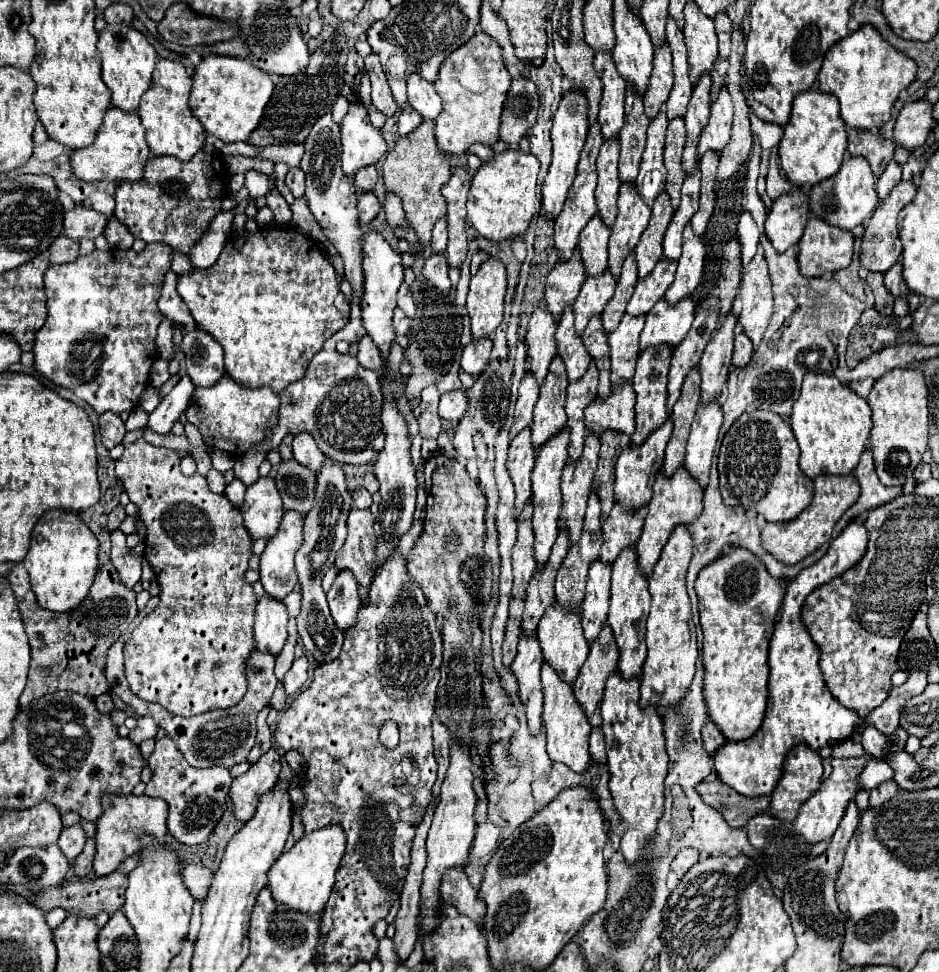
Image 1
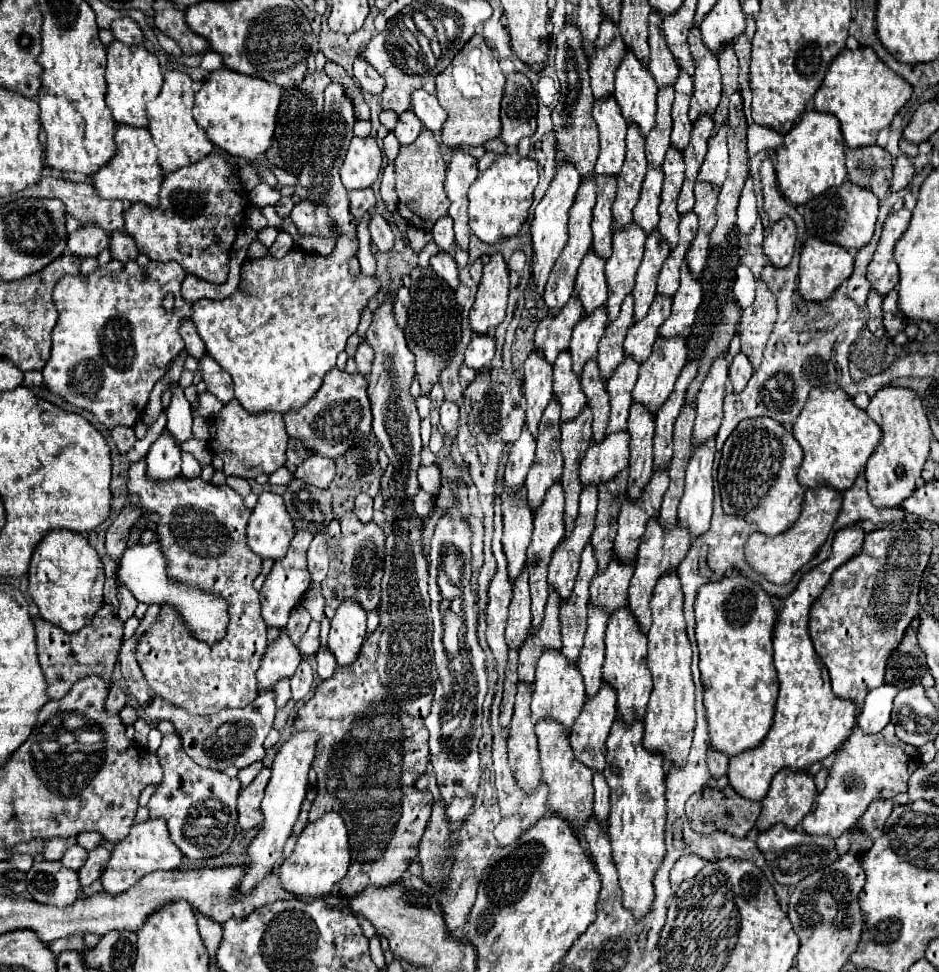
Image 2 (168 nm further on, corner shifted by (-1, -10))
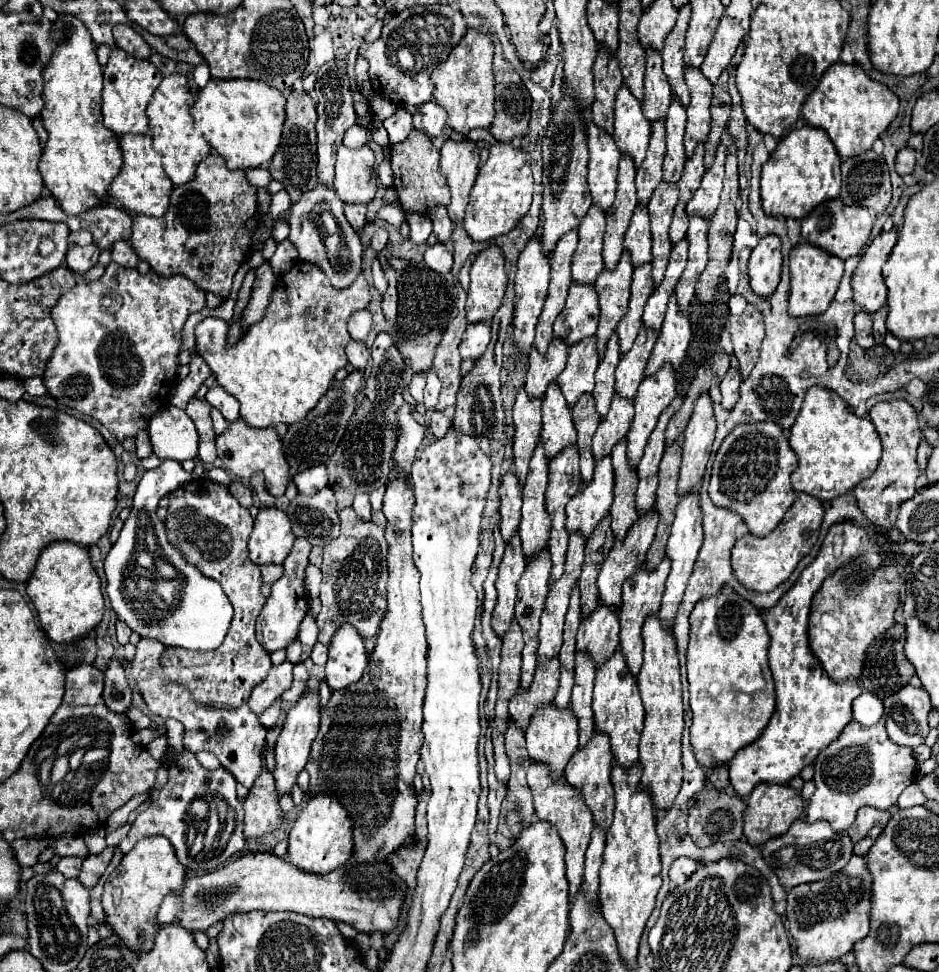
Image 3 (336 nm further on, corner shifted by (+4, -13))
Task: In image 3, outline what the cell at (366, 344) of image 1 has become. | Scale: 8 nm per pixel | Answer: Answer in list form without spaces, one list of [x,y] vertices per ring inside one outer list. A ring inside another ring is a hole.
[[[351,340],[349,346],[347,346],[347,358],[349,358],[349,364],[357,370],[365,370],[367,362],[369,362],[369,350],[363,342],[355,342]]]

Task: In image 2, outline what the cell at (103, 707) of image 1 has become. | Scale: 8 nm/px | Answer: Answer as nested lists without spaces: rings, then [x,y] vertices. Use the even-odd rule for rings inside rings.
[[[112,685],[110,687],[110,695],[106,699],[106,711],[108,713],[120,713],[120,709],[126,705],[126,693],[122,687]]]

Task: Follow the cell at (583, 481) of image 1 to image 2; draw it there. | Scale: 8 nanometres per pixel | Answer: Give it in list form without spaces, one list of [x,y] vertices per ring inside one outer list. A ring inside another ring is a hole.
[[[594,487],[582,491],[580,513],[574,531],[564,543],[558,545],[558,549],[552,555],[550,569],[548,569],[548,583],[550,589],[558,591],[560,601],[566,601],[574,587],[574,579],[578,575],[578,565],[580,565],[580,553],[588,545],[590,535],[594,531],[596,503],[598,503],[598,491]]]

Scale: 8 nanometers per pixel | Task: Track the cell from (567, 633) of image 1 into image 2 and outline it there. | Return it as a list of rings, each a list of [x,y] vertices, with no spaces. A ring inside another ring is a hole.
[[[544,651],[542,659],[538,661],[538,667],[536,667],[536,681],[534,681],[534,691],[532,691],[534,725],[540,723],[542,719],[554,719],[562,725],[562,729],[566,733],[570,733],[574,727],[574,719],[578,719],[578,715],[582,711],[584,701],[586,701],[584,681],[582,681],[578,667],[568,663],[560,651]]]

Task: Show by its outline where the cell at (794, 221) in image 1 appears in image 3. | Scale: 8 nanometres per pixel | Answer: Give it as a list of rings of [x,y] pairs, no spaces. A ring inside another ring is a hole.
[[[767,234],[753,248],[749,258],[749,280],[751,288],[759,296],[769,296],[781,276],[781,240],[775,234]]]

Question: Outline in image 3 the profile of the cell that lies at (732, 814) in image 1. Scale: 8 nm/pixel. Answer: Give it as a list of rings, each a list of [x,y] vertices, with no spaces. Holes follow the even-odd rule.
[[[703,788],[689,800],[689,818],[687,828],[689,836],[697,846],[709,846],[713,842],[735,842],[743,836],[743,822],[745,822],[745,802],[739,796],[729,796],[721,790]]]

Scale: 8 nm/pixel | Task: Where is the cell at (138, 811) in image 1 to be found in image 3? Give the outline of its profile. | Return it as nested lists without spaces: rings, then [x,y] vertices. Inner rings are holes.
[[[155,834],[137,842],[133,850],[123,856],[119,866],[105,882],[103,910],[113,932],[117,932],[133,952],[149,950],[149,946],[153,946],[153,934],[157,932],[155,926],[157,908],[161,900],[167,896],[167,892],[179,890],[183,882],[185,882],[185,866],[177,862],[175,850],[173,846],[169,848],[169,840],[165,836]]]

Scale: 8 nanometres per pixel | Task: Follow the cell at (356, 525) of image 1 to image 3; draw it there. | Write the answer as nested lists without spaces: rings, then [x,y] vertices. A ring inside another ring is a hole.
[[[343,508],[339,512],[341,532],[323,548],[323,582],[321,582],[321,602],[323,608],[317,614],[319,642],[329,644],[333,630],[341,622],[353,624],[363,638],[373,638],[377,634],[379,622],[385,614],[385,584],[387,584],[387,542],[383,528],[373,522],[363,522],[357,518],[353,508]]]

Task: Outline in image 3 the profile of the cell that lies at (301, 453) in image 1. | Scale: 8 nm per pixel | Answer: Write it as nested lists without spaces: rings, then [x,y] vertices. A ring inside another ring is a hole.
[[[323,464],[313,466],[309,470],[303,470],[301,474],[293,476],[293,482],[301,494],[315,494],[317,490],[327,486],[327,468]]]

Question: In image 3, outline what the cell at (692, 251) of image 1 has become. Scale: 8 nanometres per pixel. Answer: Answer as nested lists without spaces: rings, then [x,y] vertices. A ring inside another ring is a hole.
[[[673,292],[671,298],[669,298],[669,308],[667,308],[667,314],[665,314],[665,320],[663,320],[663,328],[661,328],[659,338],[655,342],[655,348],[649,356],[645,374],[657,372],[665,362],[669,362],[671,366],[677,368],[687,354],[689,338],[691,338],[689,318],[687,318],[685,312],[679,310],[677,296]]]

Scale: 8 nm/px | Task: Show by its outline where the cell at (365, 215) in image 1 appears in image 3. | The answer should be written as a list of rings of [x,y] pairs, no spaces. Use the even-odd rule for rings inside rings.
[[[377,228],[377,232],[371,238],[371,248],[381,252],[385,246],[387,246],[387,230],[385,228]]]

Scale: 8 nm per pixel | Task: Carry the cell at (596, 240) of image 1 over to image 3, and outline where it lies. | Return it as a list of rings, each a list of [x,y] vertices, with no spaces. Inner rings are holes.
[[[573,282],[573,286],[569,288],[565,308],[555,320],[553,334],[563,338],[569,346],[587,336],[593,336],[597,330],[597,320],[599,320],[597,298],[599,294],[593,284]]]

